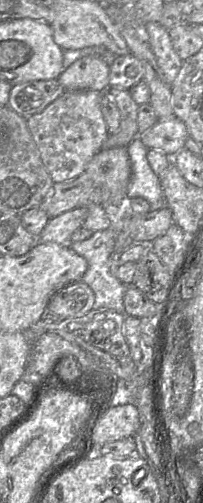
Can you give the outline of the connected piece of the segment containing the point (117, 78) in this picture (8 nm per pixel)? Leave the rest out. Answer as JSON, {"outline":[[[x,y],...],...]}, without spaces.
{"outline":[[[132,53],[118,56],[110,66],[108,88],[130,90],[144,75],[144,66]]]}

